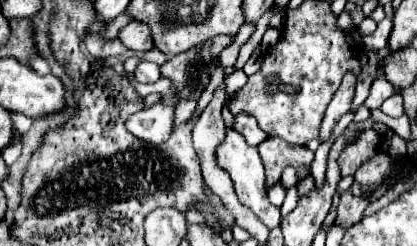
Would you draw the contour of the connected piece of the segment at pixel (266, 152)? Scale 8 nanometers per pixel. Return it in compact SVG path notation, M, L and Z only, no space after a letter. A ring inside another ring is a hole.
M268 136L264 144L258 146L264 170L266 170L266 190L280 182L280 176L286 166L302 168L310 166L314 160L314 152L306 146L292 146L278 136Z

